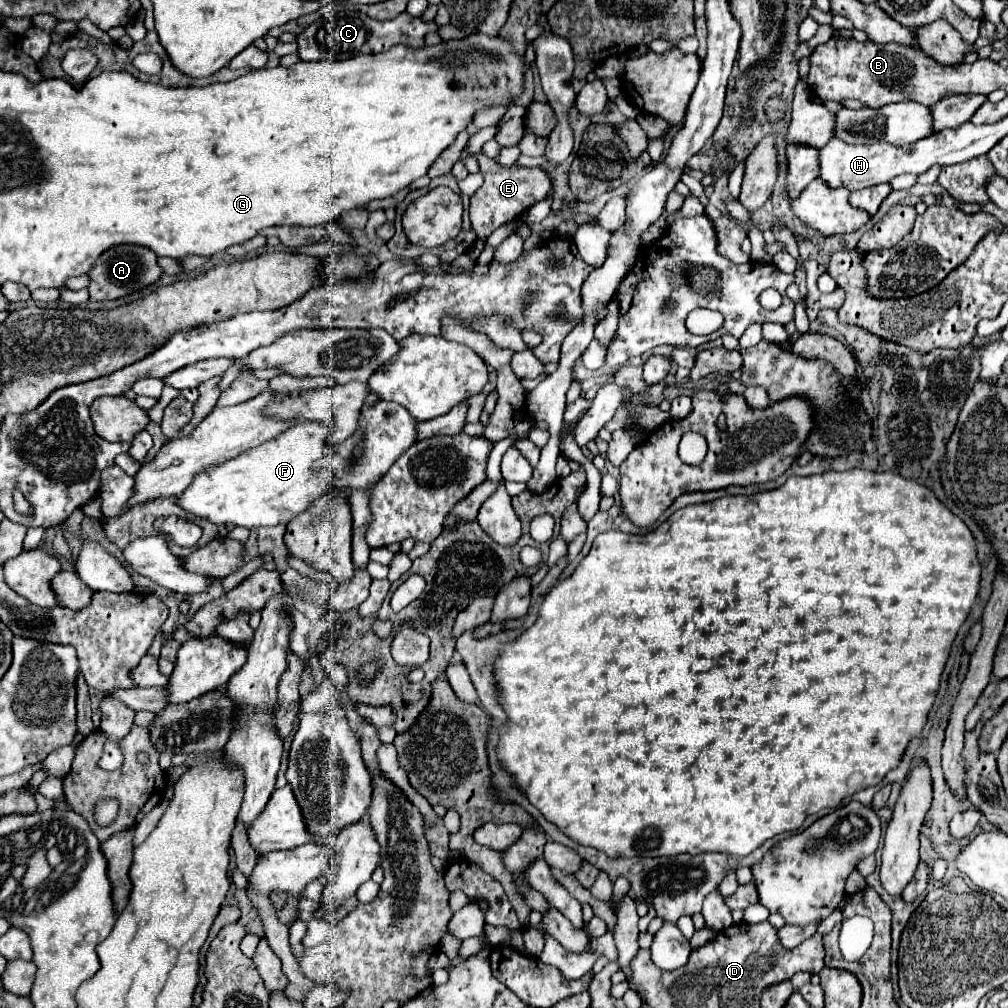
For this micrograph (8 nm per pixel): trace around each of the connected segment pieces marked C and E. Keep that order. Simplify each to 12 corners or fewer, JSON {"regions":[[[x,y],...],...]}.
{"regions":[[[359,11],[317,19],[297,35],[303,61],[423,47],[435,23]],[[477,155],[483,185],[471,195],[475,231],[519,219],[553,191],[541,167]]]}

